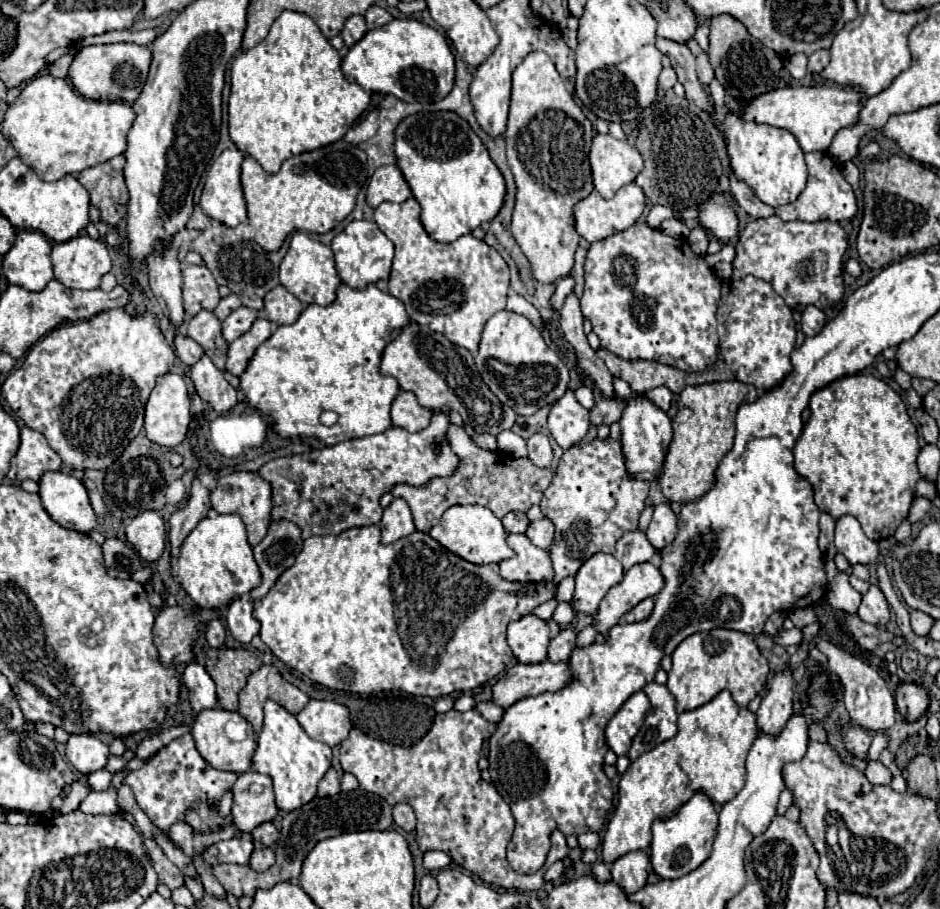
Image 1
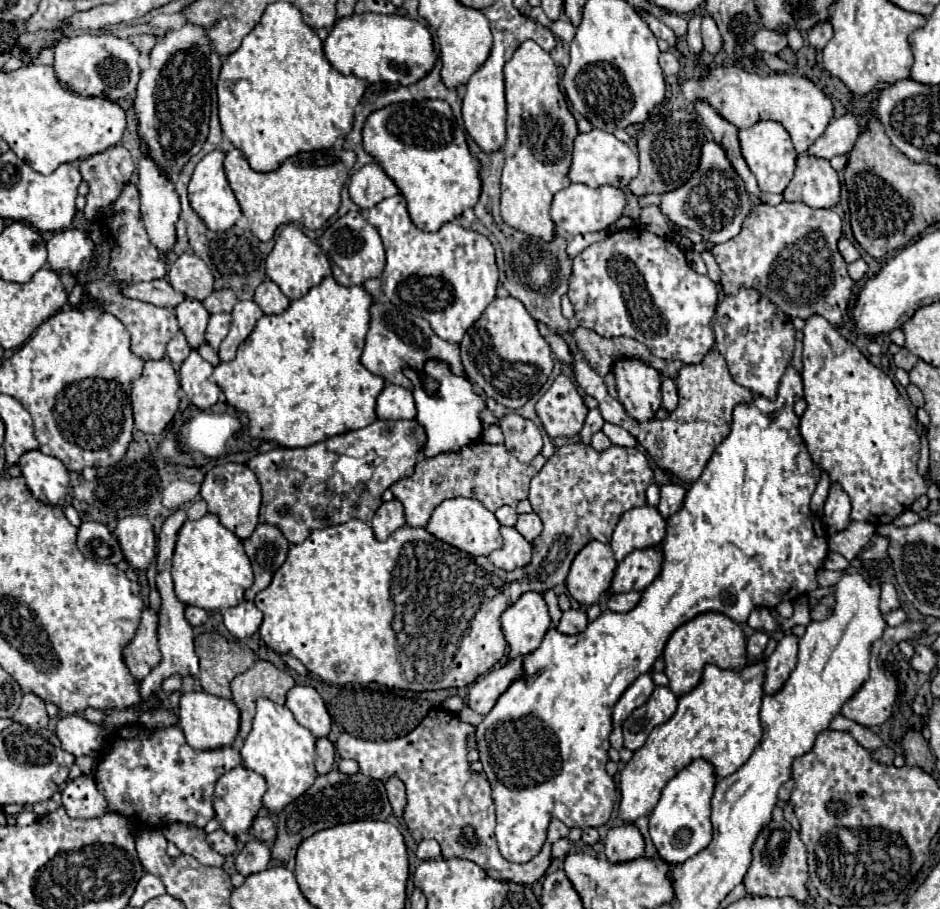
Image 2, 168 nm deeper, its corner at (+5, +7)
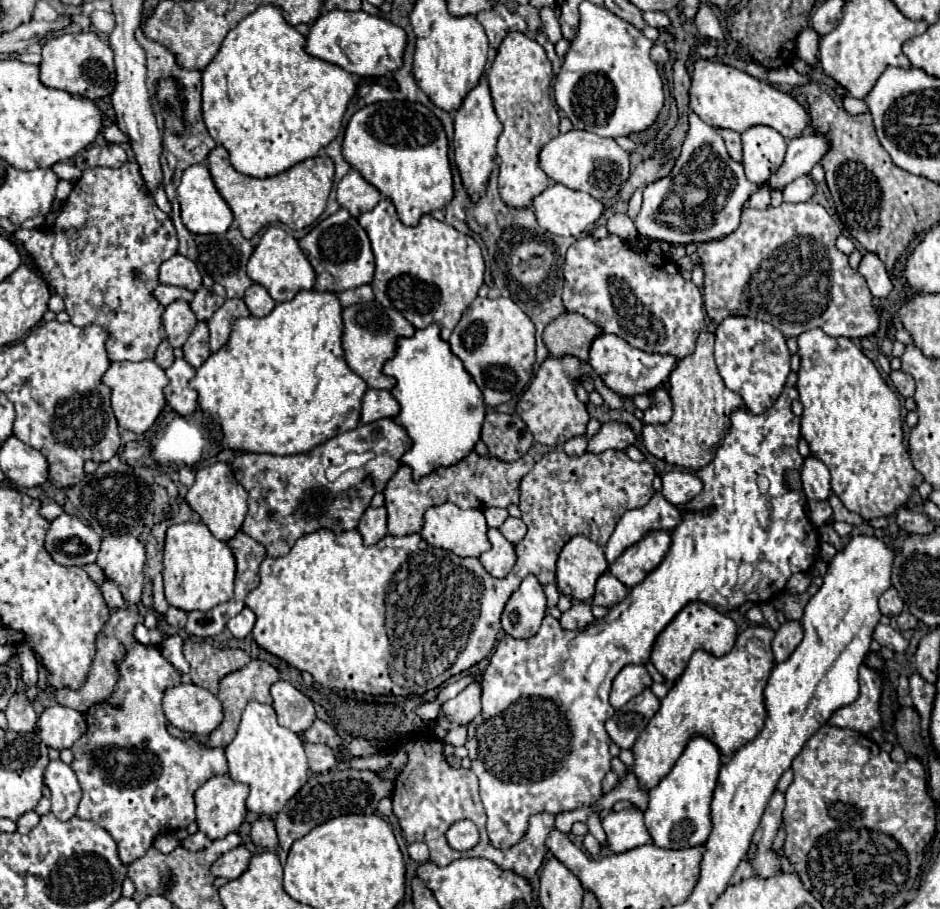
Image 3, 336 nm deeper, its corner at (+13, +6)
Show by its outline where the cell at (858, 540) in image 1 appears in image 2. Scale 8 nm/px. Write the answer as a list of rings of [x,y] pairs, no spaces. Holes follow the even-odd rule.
[[[830,483],[830,491],[824,503],[824,523],[830,533],[838,533],[850,523],[850,499],[836,483]]]

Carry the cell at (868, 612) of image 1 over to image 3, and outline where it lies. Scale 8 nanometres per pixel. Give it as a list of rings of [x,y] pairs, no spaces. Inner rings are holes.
[[[888,588],[880,600],[878,600],[878,606],[880,606],[880,612],[886,614],[886,616],[898,616],[902,612],[902,606],[904,602],[898,598],[898,592],[894,588]]]

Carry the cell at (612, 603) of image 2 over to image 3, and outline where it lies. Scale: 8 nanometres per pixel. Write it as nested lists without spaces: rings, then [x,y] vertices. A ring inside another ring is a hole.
[[[604,572],[596,582],[596,592],[594,592],[592,604],[612,608],[618,602],[622,602],[626,598],[626,594],[628,594],[628,588],[622,582],[618,582],[616,578],[612,578],[612,574]]]

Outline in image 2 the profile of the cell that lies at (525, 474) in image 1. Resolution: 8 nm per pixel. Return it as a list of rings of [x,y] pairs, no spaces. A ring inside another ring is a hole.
[[[476,441],[458,453],[440,453],[436,457],[418,461],[414,475],[396,481],[390,491],[404,505],[406,525],[426,527],[436,505],[450,497],[478,499],[492,513],[502,505],[516,507],[518,501],[528,497],[530,479],[542,469],[544,463],[546,459],[542,455],[536,455],[530,463],[520,463],[506,451],[504,445],[488,445],[484,441]]]

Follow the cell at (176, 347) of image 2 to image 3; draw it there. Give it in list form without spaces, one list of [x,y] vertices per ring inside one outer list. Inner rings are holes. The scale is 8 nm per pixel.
[[[164,340],[164,342],[158,346],[158,350],[156,350],[156,358],[154,358],[154,360],[156,360],[164,370],[172,366],[172,362],[174,362],[174,348],[170,346],[168,340]]]

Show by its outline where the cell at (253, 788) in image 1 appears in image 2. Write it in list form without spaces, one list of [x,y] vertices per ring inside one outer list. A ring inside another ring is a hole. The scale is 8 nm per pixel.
[[[236,767],[224,775],[220,775],[220,779],[216,781],[216,787],[214,787],[214,811],[216,811],[216,819],[220,821],[220,827],[236,837],[244,831],[250,829],[256,813],[260,811],[262,807],[262,795],[266,793],[268,785],[264,781],[264,777],[260,777],[258,773],[246,769],[246,767]]]

